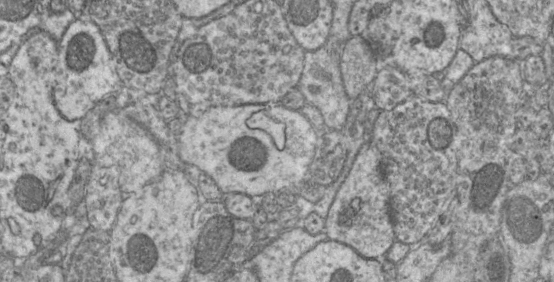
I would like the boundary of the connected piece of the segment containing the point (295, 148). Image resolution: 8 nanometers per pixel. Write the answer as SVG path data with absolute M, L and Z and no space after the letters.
M281 103L210 107L198 115L186 117L177 139L182 162L195 165L210 176L223 195L243 193L253 197L278 192L283 188L297 188L297 195L313 204L323 195L315 186L318 184L308 182L309 166L316 151L318 136L310 121L300 111L288 109Z

